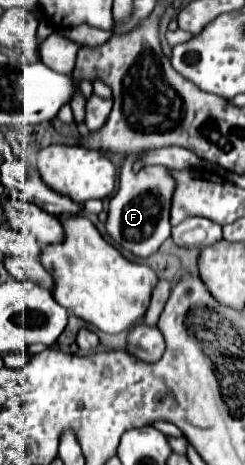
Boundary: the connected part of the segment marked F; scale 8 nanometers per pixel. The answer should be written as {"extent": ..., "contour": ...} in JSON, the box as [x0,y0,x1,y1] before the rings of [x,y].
{"extent":[105,155,175,257],"contour":[[[127,155],[119,187],[109,201],[109,215],[105,223],[107,235],[115,241],[115,245],[131,251],[135,257],[151,257],[161,243],[165,241],[165,223],[169,223],[169,207],[171,207],[171,193],[175,189],[175,181],[171,181],[165,167],[153,165],[145,167],[139,173],[133,173],[135,155]]]}

